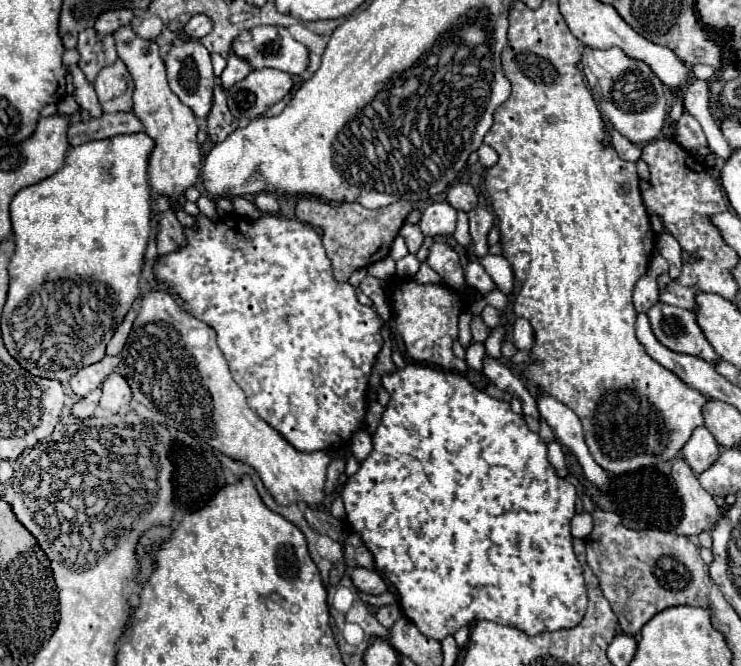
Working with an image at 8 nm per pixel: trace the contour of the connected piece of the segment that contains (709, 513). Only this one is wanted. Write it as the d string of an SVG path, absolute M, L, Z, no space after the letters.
M682 456L674 458L670 464L672 464L670 476L674 478L676 490L682 498L682 506L684 506L682 522L674 532L682 534L682 536L696 536L704 530L712 530L720 516L718 504L700 486L696 474L692 472L692 468L688 466L688 462Z

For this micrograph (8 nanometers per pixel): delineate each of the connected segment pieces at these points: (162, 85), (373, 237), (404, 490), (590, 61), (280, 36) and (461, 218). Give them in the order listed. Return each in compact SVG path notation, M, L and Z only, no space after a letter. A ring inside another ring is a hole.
M124 26L114 32L118 58L126 64L128 72L134 78L134 112L144 122L144 132L150 134L156 142L150 156L150 186L152 198L168 198L172 204L184 196L184 192L196 184L200 168L202 168L202 152L196 140L196 116L192 110L180 102L180 98L170 90L166 80L166 68L158 54L156 42L146 42L138 38L130 26Z
M300 198L296 204L296 218L304 224L320 226L324 230L322 244L324 244L326 256L332 262L334 278L336 280L342 278L342 282L346 282L354 270L366 268L372 262L378 262L388 256L392 240L396 238L396 234L402 228L410 210L412 210L412 206L406 200L398 200L398 202L378 208L378 210L368 210L360 204L332 206L330 202L322 202L318 198Z
M408 364L394 374L382 376L382 386L390 392L390 402L382 416L382 422L372 436L374 448L370 456L360 464L360 470L346 482L342 500L346 506L346 522L362 536L366 548L374 554L378 572L388 578L400 596L402 612L416 624L416 628L434 640L444 640L458 628L468 626L476 620L492 620L498 624L514 626L528 636L538 636L550 630L574 628L586 612L586 584L582 578L582 566L572 550L570 520L574 516L576 490L564 478L556 476L556 470L546 460L546 442L528 430L524 414L514 414L510 404L496 400L482 390L476 390L462 374L436 370L430 366Z
M584 48L582 70L592 90L592 96L598 104L600 114L622 136L626 136L634 144L646 144L660 136L668 114L666 92L662 82L658 82L656 74L644 62L624 56L622 50L618 48L610 48L610 50Z
M258 26L254 30L250 30L252 38L248 42L240 42L234 40L232 50L236 54L242 54L242 58L246 58L250 62L252 68L276 68L288 74L302 74L308 68L308 50L304 44L296 42L290 32L286 28L280 26Z
M458 212L458 226L456 226L456 232L454 232L454 238L458 244L462 246L468 246L470 244L470 232L468 232L468 216L466 212Z

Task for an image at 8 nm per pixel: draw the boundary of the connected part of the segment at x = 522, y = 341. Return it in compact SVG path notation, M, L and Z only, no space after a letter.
M518 318L512 326L512 342L518 350L530 350L532 342L534 342L534 334L532 334L532 326L530 322L526 322L524 318Z

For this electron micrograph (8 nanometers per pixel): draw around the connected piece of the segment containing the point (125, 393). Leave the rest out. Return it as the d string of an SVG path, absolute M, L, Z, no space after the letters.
M114 372L110 374L104 384L102 384L102 398L100 398L100 408L102 410L110 410L110 412L118 412L122 408L126 408L130 404L132 392L130 386L126 384L126 380Z

